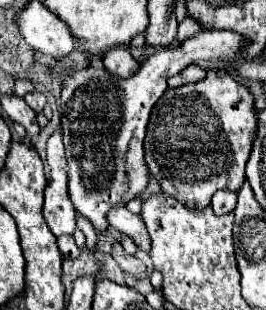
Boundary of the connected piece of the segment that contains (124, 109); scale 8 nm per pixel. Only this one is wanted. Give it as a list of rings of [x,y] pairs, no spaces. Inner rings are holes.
[[[202,30],[186,38],[174,48],[164,48],[142,58],[140,68],[130,78],[120,78],[106,72],[102,62],[94,62],[82,70],[74,70],[62,78],[62,132],[68,158],[68,196],[76,212],[92,222],[98,232],[108,228],[108,212],[138,198],[148,184],[148,168],[144,168],[142,142],[152,106],[166,92],[166,78],[180,74],[188,64],[244,62],[244,36],[228,30]],[[136,142],[136,176],[128,174],[126,152],[128,144]]]

